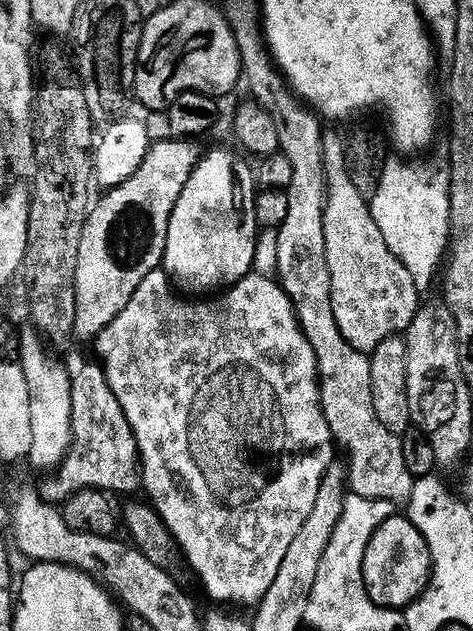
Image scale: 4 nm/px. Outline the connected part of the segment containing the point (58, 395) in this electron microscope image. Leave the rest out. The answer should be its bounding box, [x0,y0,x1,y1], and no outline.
[20,330,74,472]

